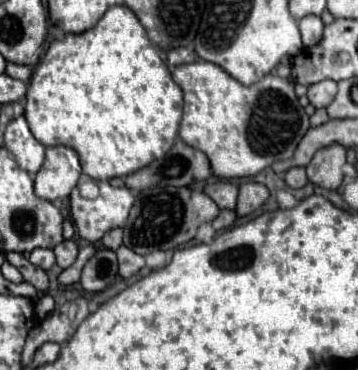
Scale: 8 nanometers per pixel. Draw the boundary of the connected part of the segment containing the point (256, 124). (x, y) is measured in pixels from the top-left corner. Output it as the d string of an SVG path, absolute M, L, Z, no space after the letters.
M204 60L176 66L172 78L184 90L184 116L180 122L180 138L188 146L202 150L208 156L212 172L218 178L230 180L256 176L264 168L272 166L276 160L288 160L310 128L308 114L298 104L298 96L294 94L294 82L288 78L268 74L252 86L244 86L238 80L234 80L228 72L224 72L220 66Z

